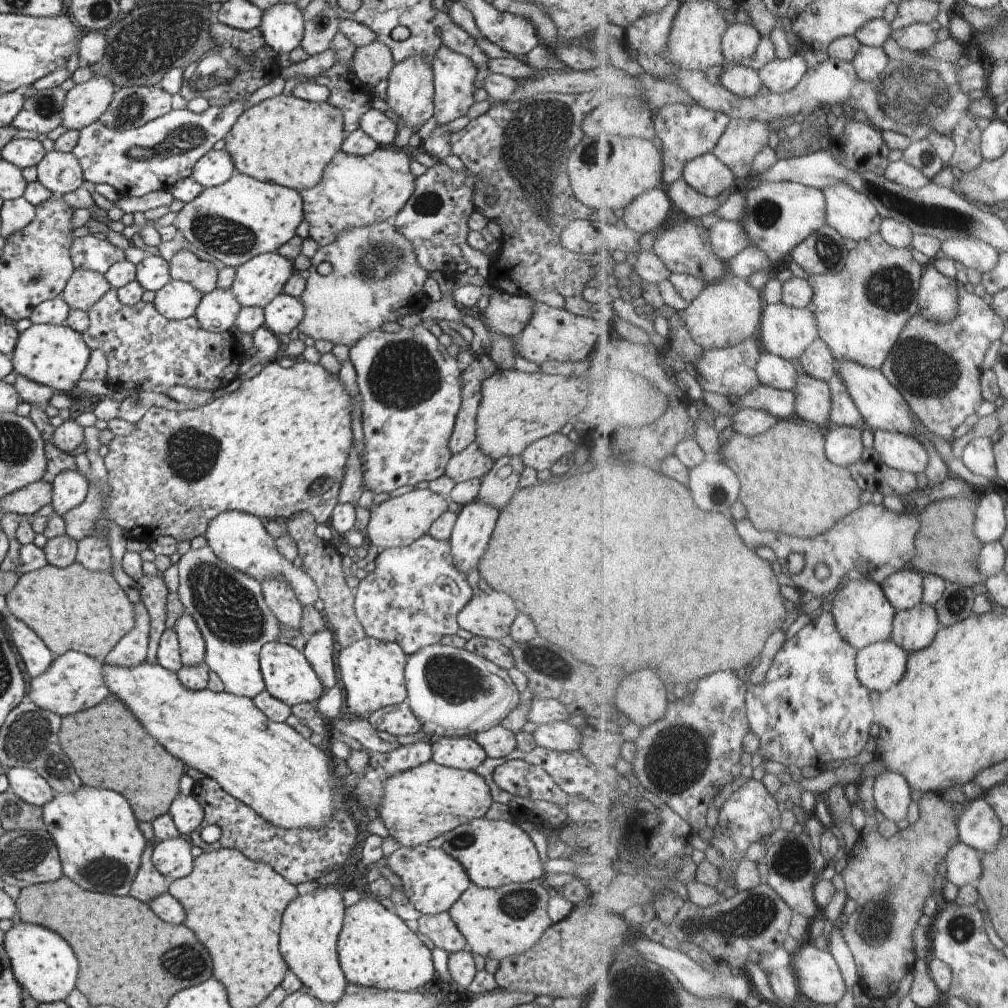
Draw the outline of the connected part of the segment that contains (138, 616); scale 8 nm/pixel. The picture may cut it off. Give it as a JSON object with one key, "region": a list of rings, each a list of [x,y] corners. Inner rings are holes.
{"region":[[[142,602],[134,606],[134,628],[102,659],[106,664],[130,668],[147,660],[151,635],[150,617]]]}

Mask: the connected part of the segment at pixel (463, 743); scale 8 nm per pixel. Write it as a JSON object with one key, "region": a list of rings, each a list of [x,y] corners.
{"region":[[[442,737],[431,744],[432,758],[436,764],[474,771],[487,757],[485,750],[469,737]]]}

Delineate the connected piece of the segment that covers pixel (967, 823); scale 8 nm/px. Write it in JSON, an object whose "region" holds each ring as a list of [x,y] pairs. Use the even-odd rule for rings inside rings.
{"region":[[[984,794],[964,813],[960,821],[961,837],[984,854],[996,852],[1003,842],[1004,825],[999,812]]]}

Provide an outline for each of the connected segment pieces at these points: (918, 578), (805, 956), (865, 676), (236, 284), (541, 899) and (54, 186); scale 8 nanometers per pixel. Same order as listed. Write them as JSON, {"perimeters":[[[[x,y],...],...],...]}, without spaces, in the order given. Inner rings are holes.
{"perimeters":[[[[916,568],[902,569],[886,578],[882,585],[900,611],[918,607],[925,600],[927,574]]],[[[806,942],[794,956],[802,990],[810,999],[822,1005],[838,1005],[850,992],[851,986],[832,951]]],[[[893,638],[861,649],[860,680],[872,690],[884,692],[894,688],[907,675],[911,654]]],[[[278,251],[260,253],[236,268],[231,289],[242,307],[264,308],[283,292],[292,272],[294,265]]],[[[539,878],[523,883],[510,883],[495,889],[477,887],[471,882],[447,912],[464,935],[468,950],[486,959],[500,961],[510,956],[521,956],[553,925],[547,913],[550,897],[551,889],[542,885]]],[[[56,150],[46,153],[36,169],[40,184],[58,196],[74,192],[82,186],[82,167],[72,153]]]]}

